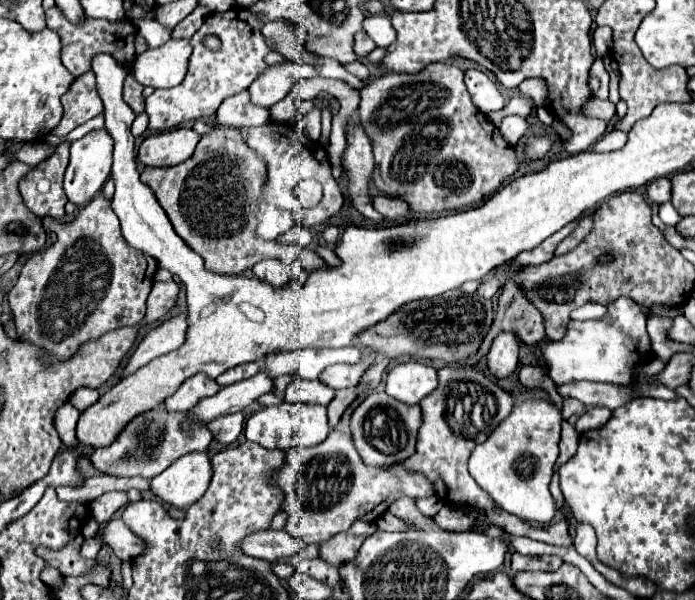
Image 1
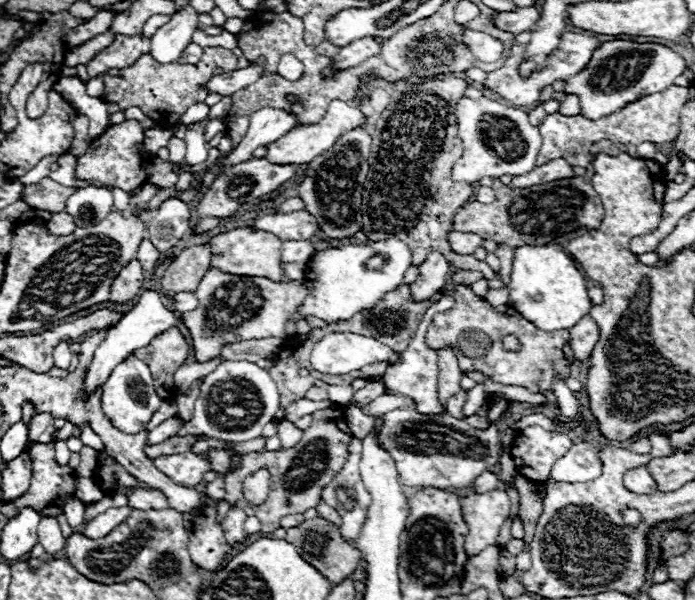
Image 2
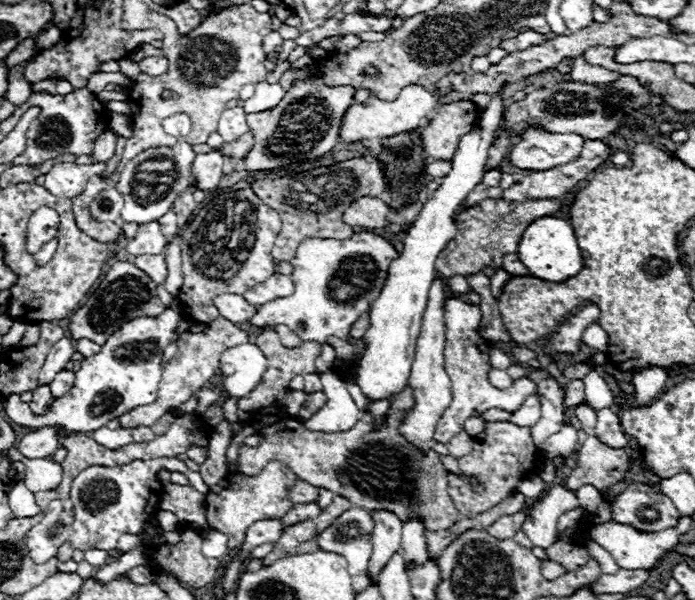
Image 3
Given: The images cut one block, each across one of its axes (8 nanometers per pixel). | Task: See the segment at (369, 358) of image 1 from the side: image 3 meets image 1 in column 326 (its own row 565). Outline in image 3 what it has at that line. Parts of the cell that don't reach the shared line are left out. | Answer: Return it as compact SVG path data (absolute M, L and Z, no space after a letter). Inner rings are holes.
M372 512L372 518L376 522L376 528L372 530L372 538L370 538L374 552L368 562L368 576L376 584L382 568L388 564L392 554L400 550L402 522L392 512Z

